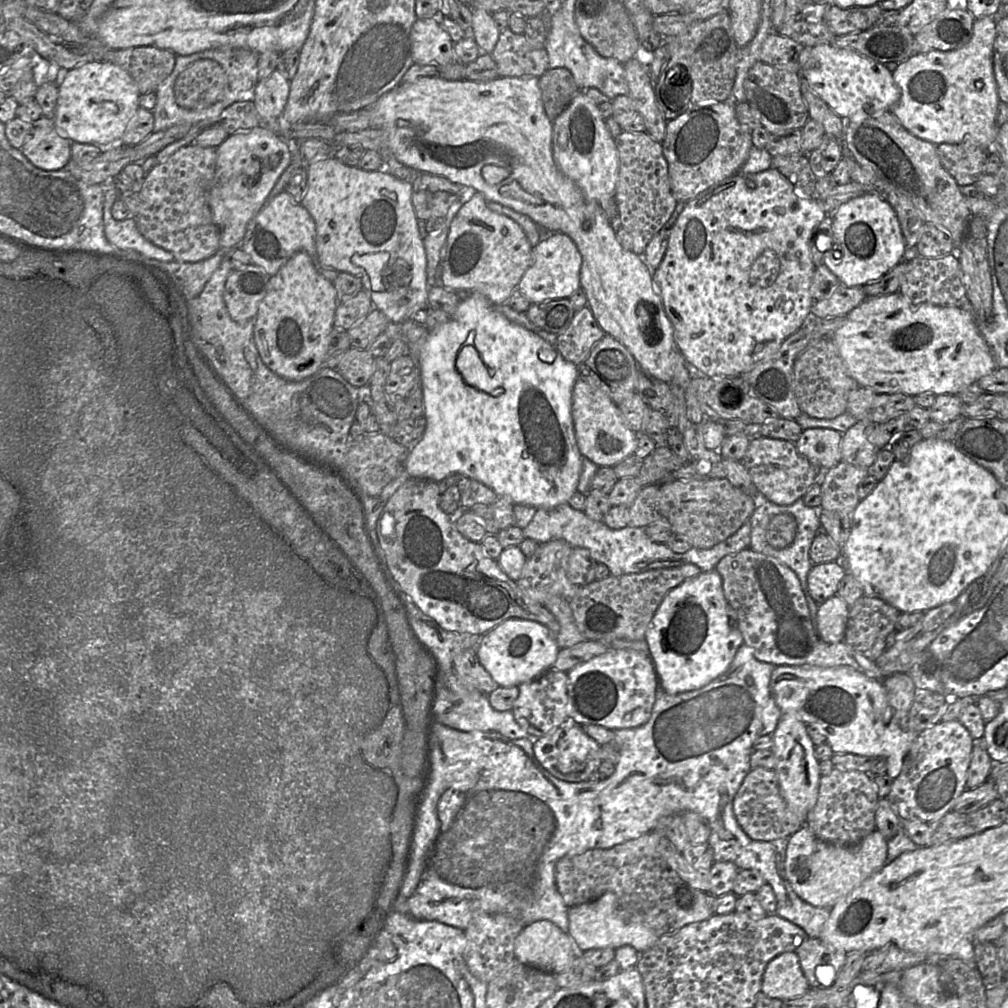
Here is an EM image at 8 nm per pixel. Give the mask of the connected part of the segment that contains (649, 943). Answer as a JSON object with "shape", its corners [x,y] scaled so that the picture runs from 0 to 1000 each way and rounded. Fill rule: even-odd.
{"shape":[[[606,885],[598,887],[589,894],[563,901],[563,913],[563,927],[567,931],[575,947],[587,941],[602,939],[612,941],[619,938],[627,938],[636,946],[646,940],[653,932],[644,921],[619,909],[610,888]]]}

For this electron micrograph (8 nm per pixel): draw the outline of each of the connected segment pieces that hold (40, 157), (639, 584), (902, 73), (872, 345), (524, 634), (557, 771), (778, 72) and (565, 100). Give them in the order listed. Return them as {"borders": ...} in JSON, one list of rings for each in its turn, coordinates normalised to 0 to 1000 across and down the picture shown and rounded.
{"borders":[[[[34,125],[20,149],[35,166],[45,170],[54,170],[64,167],[68,161],[71,142],[67,138],[61,136],[53,126]]],[[[688,560],[654,563],[616,571],[604,570],[598,575],[575,581],[565,595],[569,618],[581,635],[604,638],[611,634],[636,636],[659,592],[680,575],[695,568]]],[[[985,18],[966,21],[963,39],[953,48],[907,54],[885,70],[893,97],[883,111],[907,135],[927,144],[963,142],[984,150],[990,127],[991,104],[985,71],[985,43],[989,36]]],[[[892,290],[859,296],[853,303],[845,307],[838,313],[836,321],[824,333],[819,335],[824,335],[827,338],[838,364],[852,383],[864,386],[872,391],[895,390],[905,394],[917,390],[924,390],[928,393],[937,391],[949,392],[956,385],[964,380],[968,380],[973,374],[982,371],[989,365],[983,347],[970,326],[970,319],[966,312],[953,305],[907,301]]],[[[507,613],[478,630],[472,650],[495,682],[512,682],[547,665],[556,645],[550,630],[541,620]]],[[[568,716],[535,732],[529,732],[529,745],[534,756],[550,771],[563,776],[576,776],[592,765],[597,754],[595,753],[596,740],[584,731],[577,720]]],[[[752,61],[743,68],[738,88],[738,101],[747,107],[748,115],[765,133],[796,128],[803,119],[803,111],[795,91],[795,76],[791,71]]],[[[561,67],[542,70],[535,77],[535,87],[541,112],[547,121],[550,121],[576,90],[566,71]]]]}

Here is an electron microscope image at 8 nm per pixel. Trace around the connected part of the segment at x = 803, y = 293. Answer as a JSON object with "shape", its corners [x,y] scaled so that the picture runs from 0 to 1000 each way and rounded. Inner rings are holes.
{"shape":[[[765,167],[748,173],[732,172],[712,186],[703,188],[680,202],[665,228],[662,249],[654,265],[647,270],[647,276],[657,296],[660,310],[668,322],[672,344],[689,369],[704,375],[736,373],[752,359],[768,351],[782,333],[800,321],[805,313],[805,305],[808,301],[804,283],[809,263],[803,250],[803,237],[811,228],[812,223],[821,214],[823,215],[813,200],[793,194],[787,184],[771,169]]]}

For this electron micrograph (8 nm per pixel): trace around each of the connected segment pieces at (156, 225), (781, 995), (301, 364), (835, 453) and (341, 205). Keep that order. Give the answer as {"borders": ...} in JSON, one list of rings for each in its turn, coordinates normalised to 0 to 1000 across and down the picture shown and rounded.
{"borders":[[[[181,146],[148,170],[138,188],[140,201],[134,219],[139,232],[170,250],[177,260],[194,261],[211,254],[219,246],[218,228],[205,201],[214,161],[215,146]]],[[[789,944],[776,945],[760,958],[755,980],[760,988],[778,993],[796,988],[803,980]]],[[[303,250],[292,252],[271,274],[268,274],[265,291],[259,299],[252,320],[251,333],[262,361],[276,373],[287,378],[298,378],[313,371],[323,354],[335,297],[330,280],[313,267]]],[[[800,426],[788,440],[794,451],[819,467],[835,457],[835,432],[827,426]]],[[[332,155],[310,161],[304,164],[305,170],[305,188],[300,196],[299,202],[306,208],[311,215],[313,223],[313,248],[315,258],[321,265],[328,266],[335,270],[347,271],[355,275],[360,282],[360,287],[366,291],[371,306],[377,308],[386,318],[400,320],[407,316],[408,312],[419,302],[424,301],[425,282],[423,273],[423,251],[420,243],[420,237],[415,228],[415,216],[409,202],[409,181],[398,179],[385,171],[362,170],[355,165],[348,166],[337,161]]]]}

